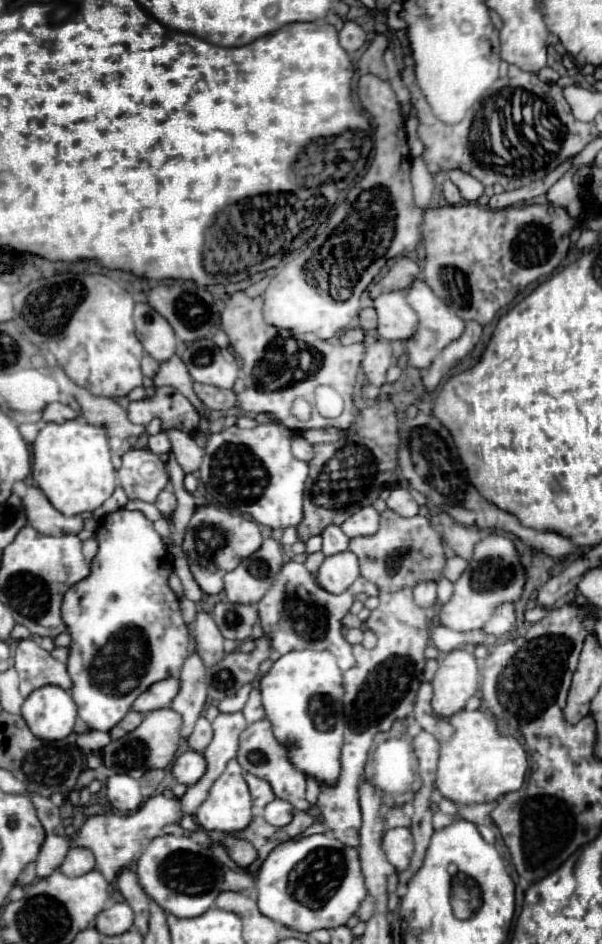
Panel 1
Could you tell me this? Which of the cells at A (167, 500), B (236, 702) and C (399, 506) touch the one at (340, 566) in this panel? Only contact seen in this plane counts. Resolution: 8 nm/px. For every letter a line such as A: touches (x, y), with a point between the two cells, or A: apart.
A: apart
B: apart
C: apart

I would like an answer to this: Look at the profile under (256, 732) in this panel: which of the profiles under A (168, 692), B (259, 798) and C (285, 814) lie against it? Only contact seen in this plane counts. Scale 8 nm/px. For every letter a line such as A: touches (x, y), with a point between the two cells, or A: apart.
A: apart
B: touches (265, 781)
C: touches (286, 801)

